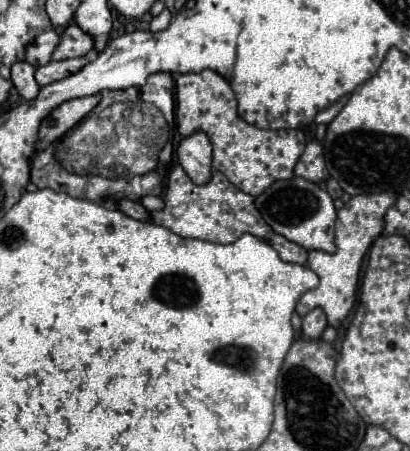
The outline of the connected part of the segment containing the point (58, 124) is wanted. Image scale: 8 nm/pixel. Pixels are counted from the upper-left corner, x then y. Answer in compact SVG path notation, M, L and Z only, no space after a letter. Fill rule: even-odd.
M99 95L71 99L71 101L61 103L41 123L41 129L38 132L39 140L49 143L59 140L69 129L85 119L97 103L99 103Z

